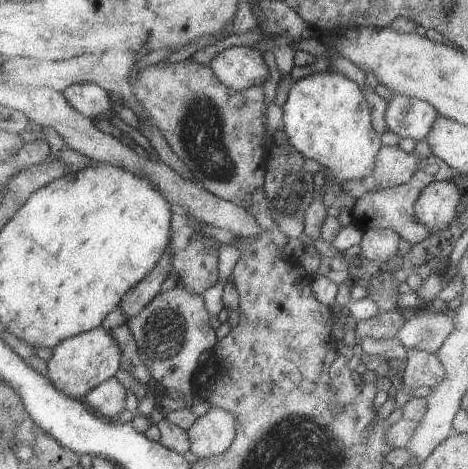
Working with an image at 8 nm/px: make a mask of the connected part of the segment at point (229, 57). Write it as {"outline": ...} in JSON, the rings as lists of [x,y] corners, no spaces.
{"outline":[[[232,46],[216,55],[209,65],[222,83],[236,91],[263,87],[270,79],[264,55],[251,46]]]}

